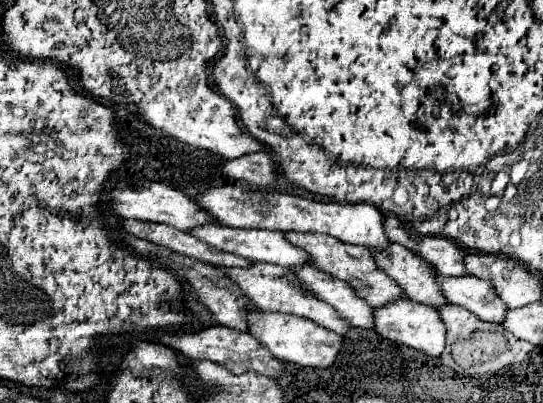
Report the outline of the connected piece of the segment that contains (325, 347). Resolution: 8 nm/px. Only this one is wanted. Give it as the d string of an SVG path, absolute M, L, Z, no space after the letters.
M248 312L248 326L250 334L256 336L276 358L308 368L330 368L336 360L340 344L344 342L344 336L320 328L316 322L308 318L278 312Z

